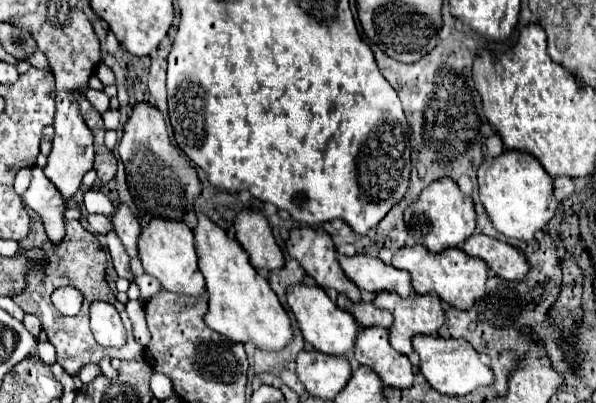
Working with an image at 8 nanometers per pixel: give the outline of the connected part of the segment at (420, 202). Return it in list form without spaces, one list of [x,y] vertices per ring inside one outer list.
[[[440,178],[434,184],[426,186],[418,200],[404,210],[404,222],[408,226],[410,240],[426,246],[430,252],[442,252],[446,248],[460,248],[464,240],[476,228],[474,202],[470,196],[462,194],[458,184],[452,178]]]

